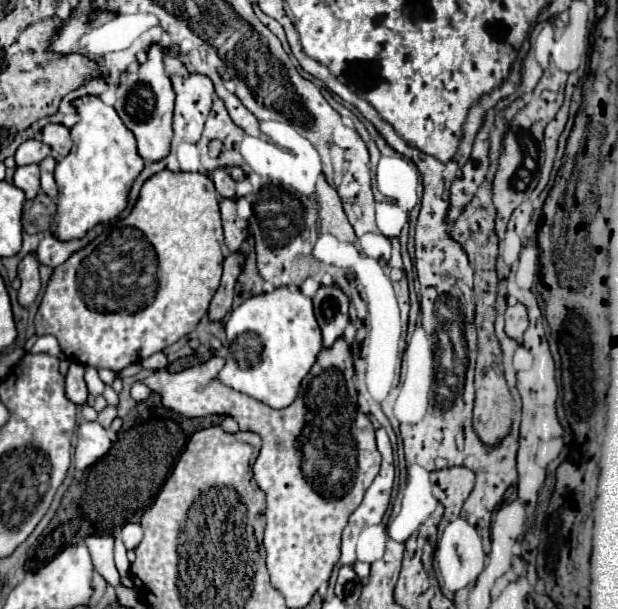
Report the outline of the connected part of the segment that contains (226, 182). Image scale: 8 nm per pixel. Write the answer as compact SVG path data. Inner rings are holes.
M216 169L212 173L212 181L214 181L214 187L216 191L226 197L226 199L234 199L236 201L236 193L234 193L234 179L226 173L226 169Z

